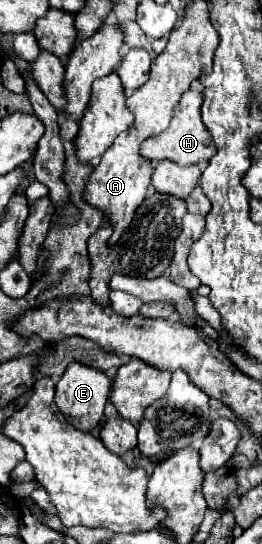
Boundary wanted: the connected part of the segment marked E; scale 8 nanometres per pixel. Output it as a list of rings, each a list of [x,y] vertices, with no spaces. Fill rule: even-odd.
[[[71,362],[65,374],[61,376],[61,380],[57,382],[55,404],[61,410],[61,414],[65,416],[65,420],[71,422],[77,430],[91,432],[103,416],[103,408],[105,408],[105,402],[109,400],[109,392],[111,392],[111,378],[105,372],[83,366],[79,362]]]

